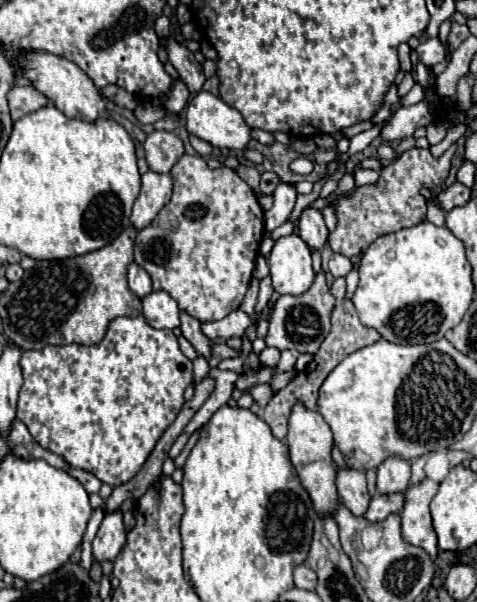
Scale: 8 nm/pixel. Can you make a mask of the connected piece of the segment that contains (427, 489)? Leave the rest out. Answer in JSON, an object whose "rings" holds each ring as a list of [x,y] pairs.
{"rings":[[[424,480],[418,486],[410,486],[410,490],[406,492],[406,504],[400,512],[402,538],[408,544],[426,550],[432,558],[438,556],[438,538],[432,528],[432,516],[428,506],[436,490],[438,484],[432,480]]]}

